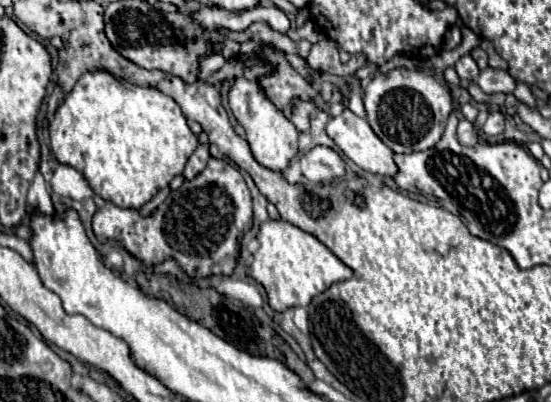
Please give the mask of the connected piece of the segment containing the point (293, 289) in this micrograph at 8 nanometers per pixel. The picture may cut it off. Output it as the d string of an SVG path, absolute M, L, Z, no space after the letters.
M286 221L262 223L256 237L260 247L254 253L248 273L266 289L268 303L274 311L286 311L296 305L308 307L314 295L326 291L336 281L352 277L352 269L346 267L324 243Z

